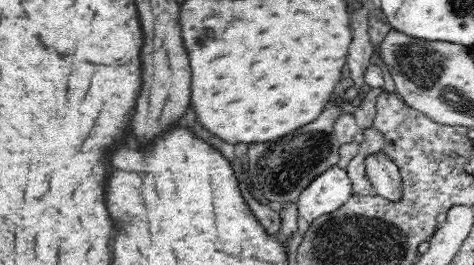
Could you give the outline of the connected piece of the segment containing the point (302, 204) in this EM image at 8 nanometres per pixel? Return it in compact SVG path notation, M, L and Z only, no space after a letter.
M330 166L300 192L296 205L298 217L310 225L320 216L344 205L351 195L352 182L346 169Z

